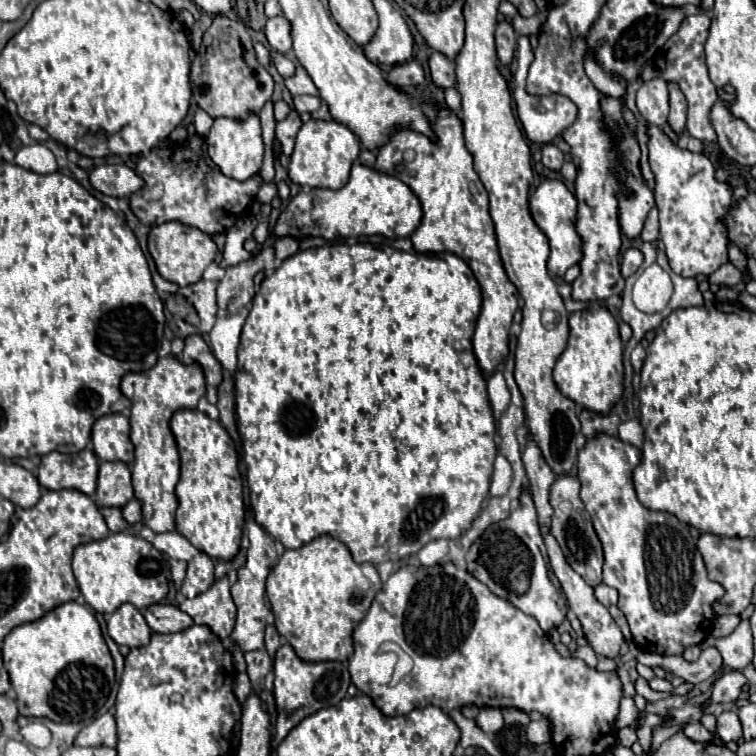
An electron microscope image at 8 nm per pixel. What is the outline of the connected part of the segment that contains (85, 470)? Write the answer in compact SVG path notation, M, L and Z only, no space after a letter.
M93 450L77 454L49 452L41 458L37 480L47 490L73 488L91 496L97 488L97 456Z

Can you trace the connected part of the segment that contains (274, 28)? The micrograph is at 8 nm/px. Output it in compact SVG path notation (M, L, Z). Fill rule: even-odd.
M279 14L275 18L267 18L265 36L271 46L271 52L279 52L283 56L289 56L293 52L291 50L291 28L283 14Z

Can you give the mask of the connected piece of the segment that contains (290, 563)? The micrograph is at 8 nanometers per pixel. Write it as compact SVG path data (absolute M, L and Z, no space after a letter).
M319 536L297 550L285 550L277 564L271 568L271 574L267 578L267 598L271 602L271 612L275 616L275 628L279 636L283 636L295 648L297 656L307 662L345 662L353 654L351 632L363 620L379 590L381 580L375 566L369 562L357 564L351 558L347 546L331 536Z

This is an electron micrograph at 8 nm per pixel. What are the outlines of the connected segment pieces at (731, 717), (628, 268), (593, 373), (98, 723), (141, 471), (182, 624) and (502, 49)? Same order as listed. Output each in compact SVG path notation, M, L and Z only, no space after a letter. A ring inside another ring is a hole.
M723 712L717 718L717 736L721 736L725 742L733 742L741 738L741 724L735 712Z
M629 248L621 258L621 276L627 278L627 276L635 274L639 270L641 262L643 262L643 254L637 248Z
M607 308L573 312L569 316L569 342L559 356L553 378L557 388L577 404L593 412L609 412L623 392L623 344L619 338L619 324Z
M103 714L95 718L89 726L85 726L77 738L77 746L115 746L117 744L117 732L115 732L115 718L113 714Z
M159 358L151 370L129 372L121 380L121 392L133 402L129 416L131 442L135 446L135 460L131 466L131 478L135 498L141 502L143 524L155 534L175 530L177 494L175 486L179 480L179 454L177 444L169 428L173 412L183 408L195 408L199 398L205 394L205 378L199 366L183 366L177 358ZM203 386L203 390L201 390Z
M153 604L143 612L149 628L157 634L181 632L193 624L193 620L181 612L177 606L171 604Z
M509 22L497 24L495 46L497 46L499 66L509 66L511 58L513 58L513 52L515 52L515 46L517 46L517 34L515 34L515 30Z

